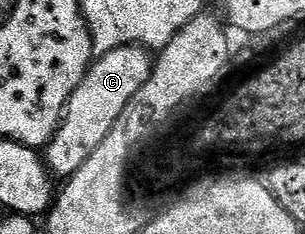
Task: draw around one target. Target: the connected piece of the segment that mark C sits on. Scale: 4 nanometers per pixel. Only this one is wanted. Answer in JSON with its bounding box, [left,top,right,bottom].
[44,45,152,177]

